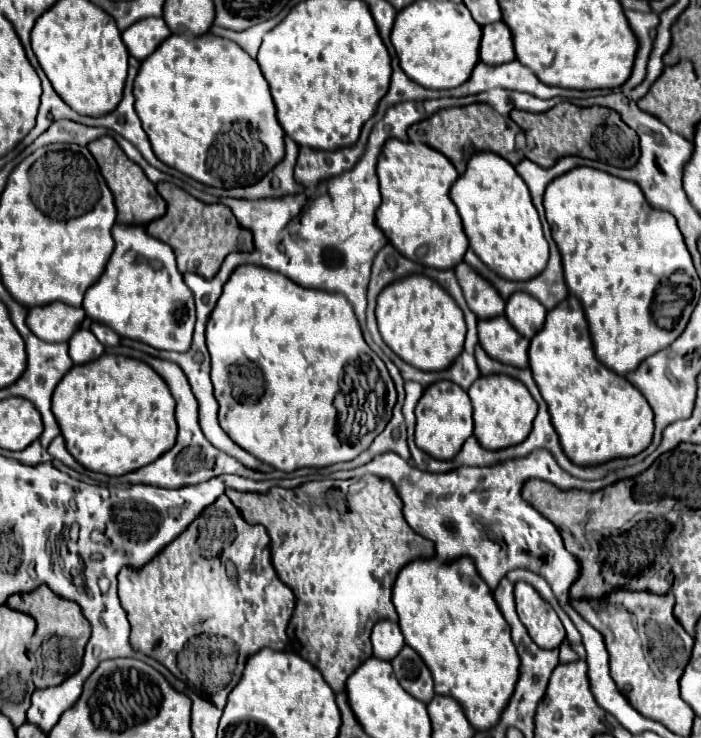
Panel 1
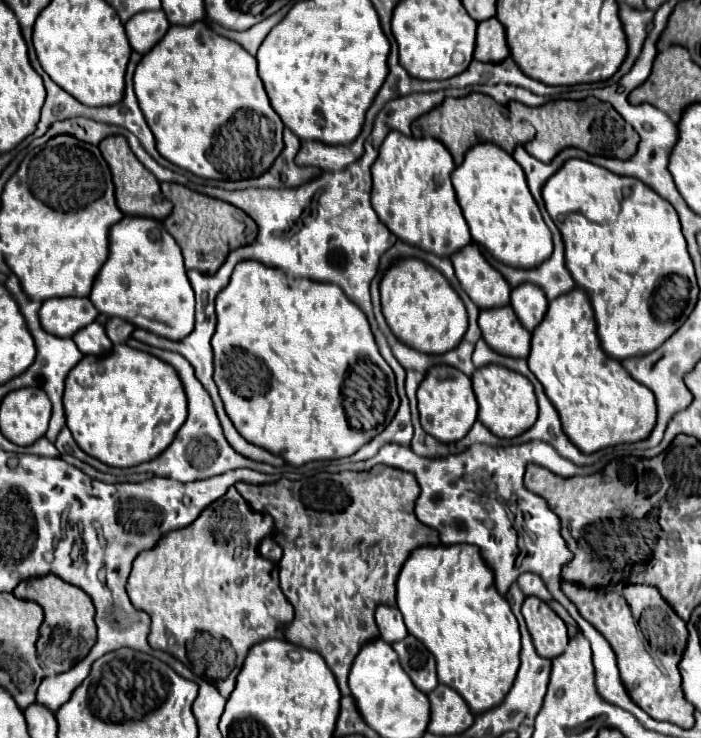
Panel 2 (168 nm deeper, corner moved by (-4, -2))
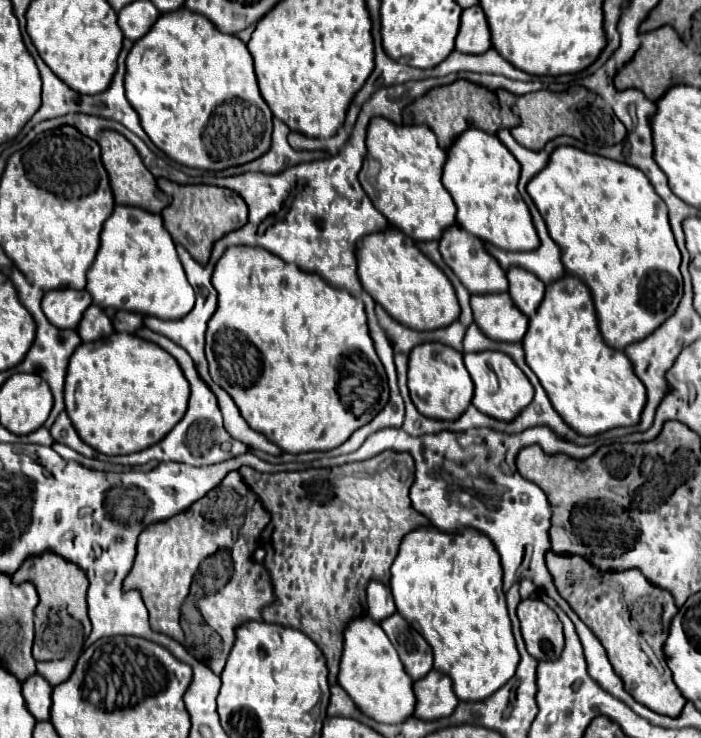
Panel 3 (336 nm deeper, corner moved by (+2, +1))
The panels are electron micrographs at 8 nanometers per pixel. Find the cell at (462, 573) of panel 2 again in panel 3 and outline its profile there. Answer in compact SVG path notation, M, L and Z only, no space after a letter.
M434 526L414 530L406 538L402 538L400 550L392 564L390 588L398 612L412 626L416 626L426 642L432 646L434 670L440 670L452 678L454 692L460 700L488 698L514 676L520 654L516 650L512 624L506 610L506 598L502 592L500 556L486 534L474 528L462 528L450 534L440 532Z

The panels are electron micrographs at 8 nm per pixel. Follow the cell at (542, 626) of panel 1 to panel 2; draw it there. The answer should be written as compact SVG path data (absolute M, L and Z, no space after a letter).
M526 597L522 603L522 615L540 657L554 659L564 653L568 645L568 629L566 623L548 607L548 603L538 597Z

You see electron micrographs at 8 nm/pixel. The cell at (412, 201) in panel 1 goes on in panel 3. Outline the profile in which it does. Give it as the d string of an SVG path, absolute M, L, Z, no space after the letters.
M372 118L366 148L368 156L380 162L374 184L366 178L366 166L360 172L360 184L372 204L406 236L414 240L440 240L442 232L456 222L456 206L440 182L446 152L438 146L434 132L428 126L398 126L386 118Z

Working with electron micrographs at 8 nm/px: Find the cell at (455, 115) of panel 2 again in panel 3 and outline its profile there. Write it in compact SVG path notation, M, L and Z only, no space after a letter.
M456 80L452 84L444 84L444 86L436 86L432 90L428 90L422 98L414 100L412 104L408 104L408 108L404 110L404 122L416 122L416 120L426 120L426 124L432 128L432 132L438 136L438 144L440 148L450 148L452 142L468 128L480 128L484 132L496 134L502 128L502 120L500 120L500 106L498 102L494 102L494 92L484 90L484 86L472 84L468 80Z

